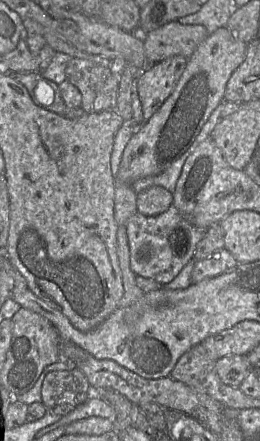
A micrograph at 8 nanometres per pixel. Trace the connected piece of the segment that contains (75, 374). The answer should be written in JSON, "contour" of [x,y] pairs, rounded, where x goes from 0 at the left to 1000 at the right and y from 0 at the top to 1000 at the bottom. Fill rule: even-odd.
{"contour":[[[285,834],[273,841],[208,841],[177,850],[162,875],[162,912],[181,925],[223,918],[312,918],[358,893],[358,882],[323,846]]]}

